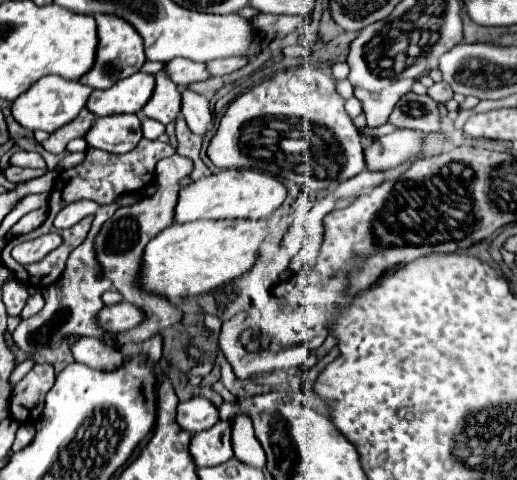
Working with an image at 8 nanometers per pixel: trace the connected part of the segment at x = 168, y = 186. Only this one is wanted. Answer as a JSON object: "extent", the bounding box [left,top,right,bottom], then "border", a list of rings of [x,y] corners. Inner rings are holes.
{"extent":[95,154,193,348],"border":[[[179,154],[171,156],[171,158],[163,158],[157,164],[157,192],[149,198],[141,198],[131,206],[119,208],[101,228],[101,232],[95,238],[95,252],[97,252],[97,260],[103,268],[103,274],[113,282],[115,290],[119,290],[123,294],[123,298],[127,302],[133,302],[135,306],[139,306],[145,312],[145,322],[141,322],[137,328],[127,330],[123,334],[105,334],[103,340],[113,346],[119,348],[119,344],[125,342],[135,342],[135,340],[147,340],[151,338],[151,334],[159,332],[161,328],[173,326],[177,322],[181,322],[183,312],[179,308],[175,308],[167,298],[161,298],[157,294],[145,292],[139,286],[139,272],[141,272],[141,258],[143,258],[143,248],[147,246],[147,242],[151,238],[155,238],[163,228],[171,226],[173,222],[173,212],[175,212],[175,204],[177,204],[177,194],[179,194],[179,180],[189,176],[193,170],[193,162],[189,158],[183,158]]]}

